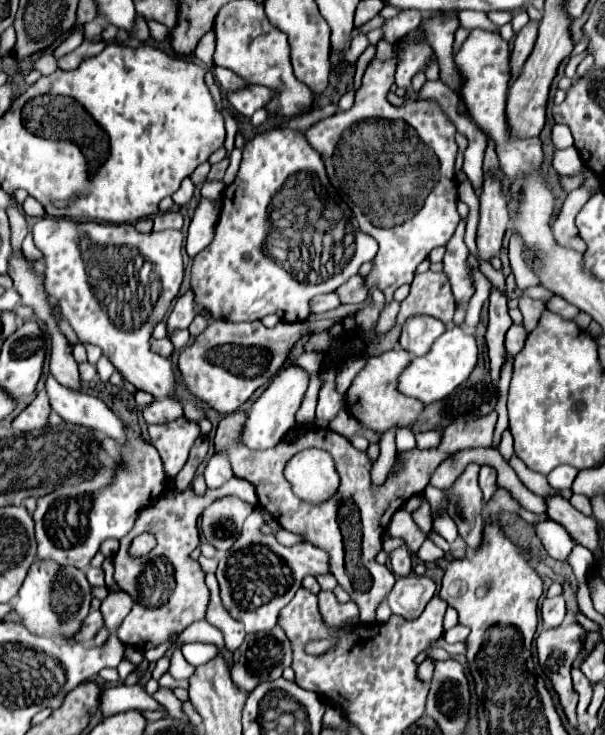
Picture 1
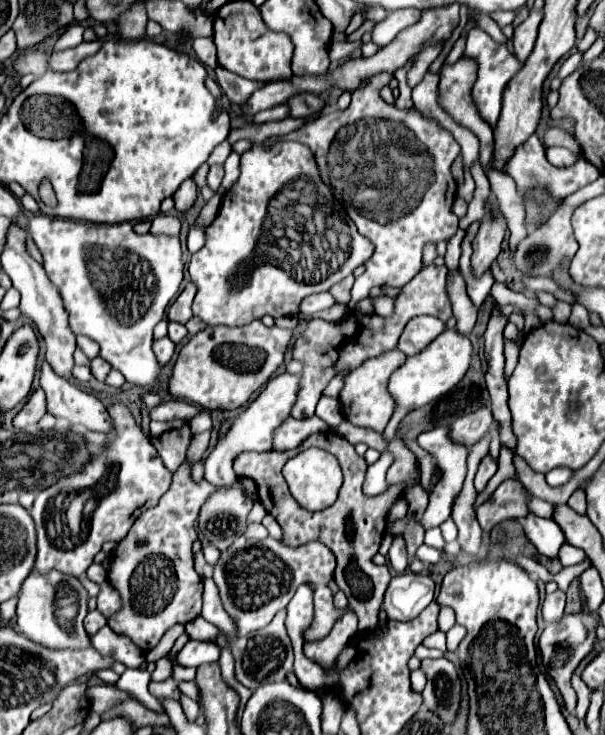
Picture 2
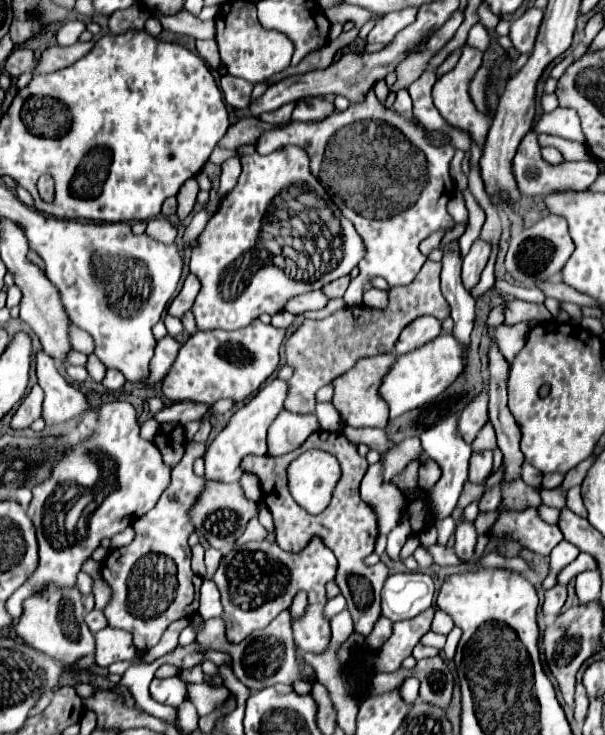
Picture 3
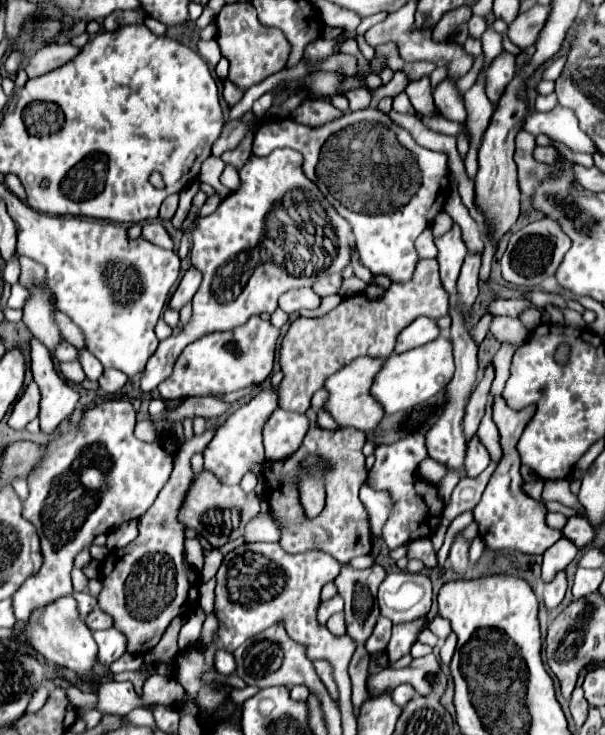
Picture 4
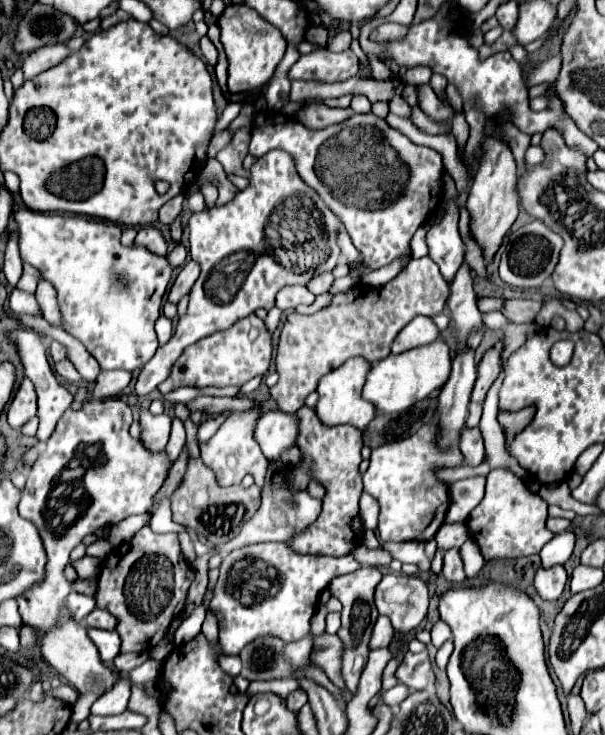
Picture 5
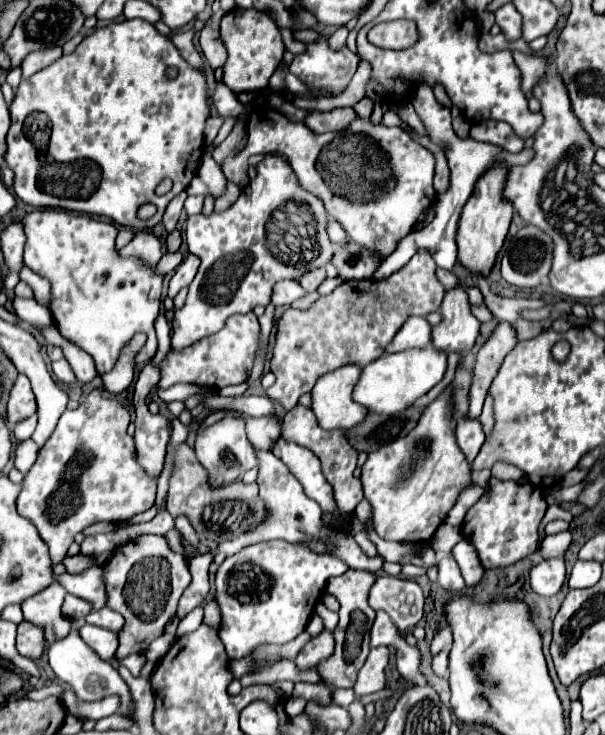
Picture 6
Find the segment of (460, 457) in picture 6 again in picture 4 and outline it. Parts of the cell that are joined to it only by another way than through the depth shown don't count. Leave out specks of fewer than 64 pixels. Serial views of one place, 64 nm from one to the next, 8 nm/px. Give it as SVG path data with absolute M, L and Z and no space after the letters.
M406 438L406 440L398 440L396 444L388 444L388 446L380 446L374 452L376 462L368 474L368 484L376 490L390 490L392 498L394 498L394 510L390 520L384 526L384 542L388 546L388 550L394 550L398 546L404 546L408 540L416 540L416 538L426 538L430 536L436 526L440 524L440 516L442 516L442 500L438 498L438 490L436 486L424 482L418 476L418 464L428 456L426 446L424 446L424 438Z

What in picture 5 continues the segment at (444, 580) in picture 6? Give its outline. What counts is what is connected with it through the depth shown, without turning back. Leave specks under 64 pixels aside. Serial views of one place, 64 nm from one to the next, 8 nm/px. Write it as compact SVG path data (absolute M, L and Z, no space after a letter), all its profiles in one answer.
M450 548L450 550L446 550L442 574L444 574L450 582L456 582L456 584L460 584L460 582L466 578L466 574L464 574L464 562L462 562L462 556L460 556L460 548Z

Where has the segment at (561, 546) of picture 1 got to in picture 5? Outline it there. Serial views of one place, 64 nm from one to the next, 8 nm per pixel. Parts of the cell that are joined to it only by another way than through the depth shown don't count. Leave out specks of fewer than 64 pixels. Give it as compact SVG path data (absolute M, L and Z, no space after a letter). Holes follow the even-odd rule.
M534 406L524 408L520 412L498 412L498 422L506 436L506 442L512 442L532 422L535 412ZM496 468L490 470L486 494L482 502L470 512L466 524L470 526L472 538L478 542L484 560L530 556L538 554L554 538L554 534L546 528L546 508L548 504L538 494L532 494L512 470Z

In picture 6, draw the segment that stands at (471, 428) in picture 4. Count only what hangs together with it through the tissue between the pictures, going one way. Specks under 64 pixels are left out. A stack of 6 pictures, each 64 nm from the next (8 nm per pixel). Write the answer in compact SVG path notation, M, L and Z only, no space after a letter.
M500 322L496 332L480 348L478 360L474 366L474 380L472 380L472 388L470 388L470 410L468 410L470 420L476 420L480 416L488 388L490 388L492 380L496 378L496 372L498 372L504 356L514 346L516 346L514 330L510 328L508 322Z

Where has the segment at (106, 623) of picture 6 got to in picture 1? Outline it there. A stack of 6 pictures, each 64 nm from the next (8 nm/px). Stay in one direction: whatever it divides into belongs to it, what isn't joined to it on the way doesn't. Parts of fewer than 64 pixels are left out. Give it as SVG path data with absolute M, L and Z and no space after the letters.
M90 610L90 614L84 618L80 630L76 632L76 636L72 636L74 642L90 642L94 640L94 636L98 634L98 630L102 628L102 614L100 610Z

